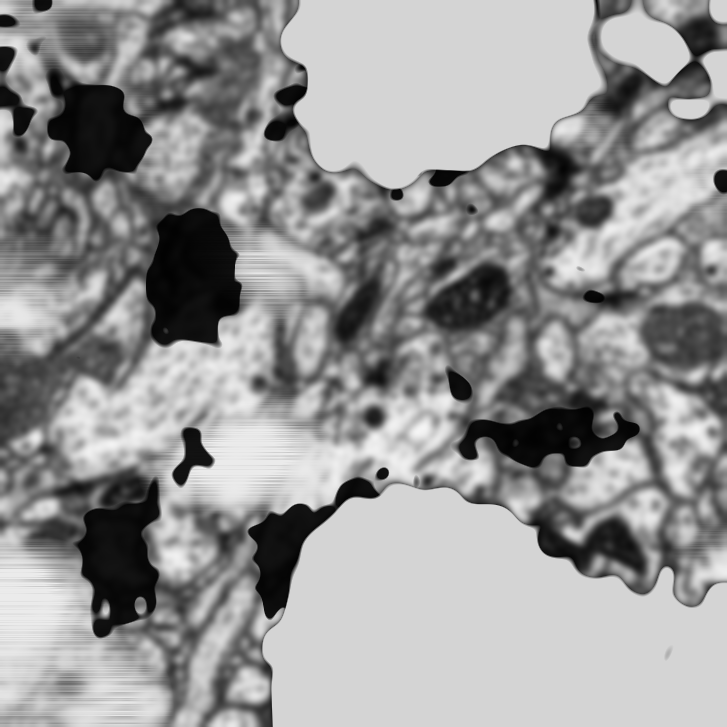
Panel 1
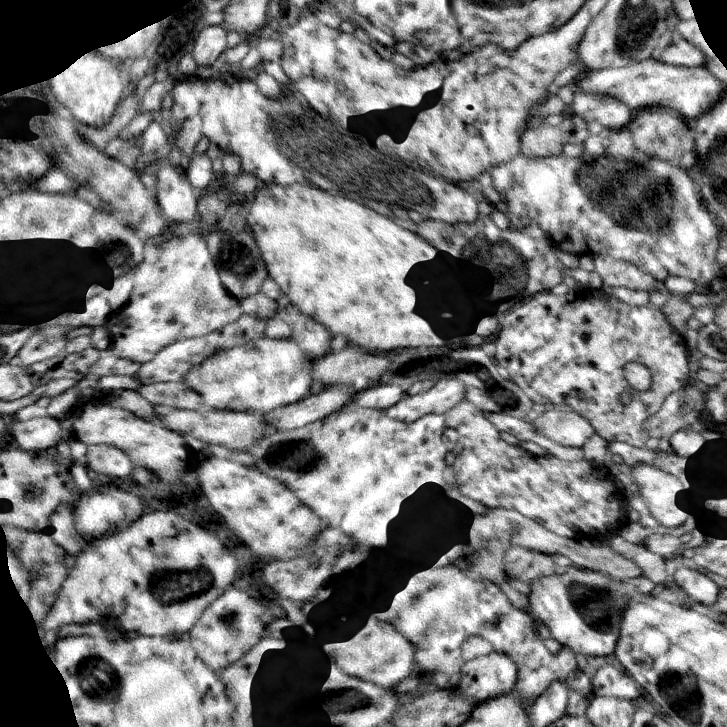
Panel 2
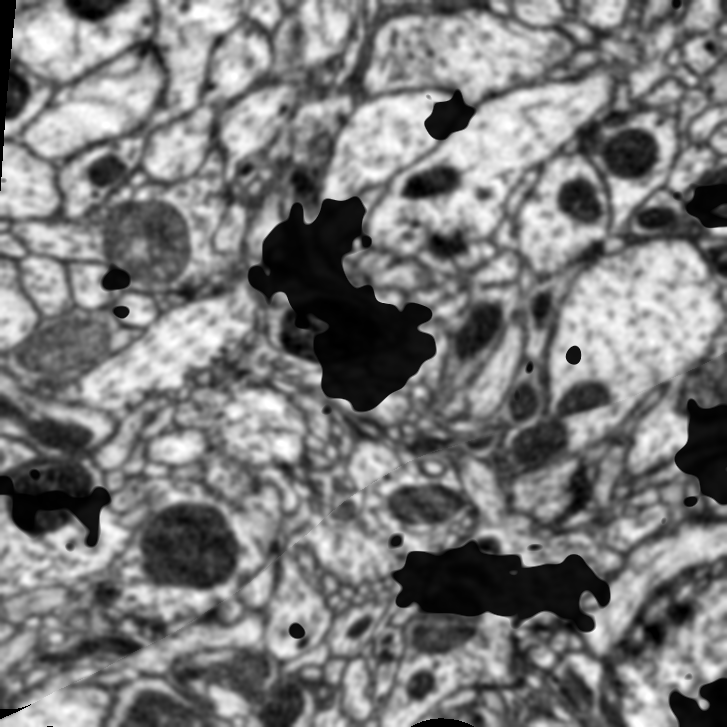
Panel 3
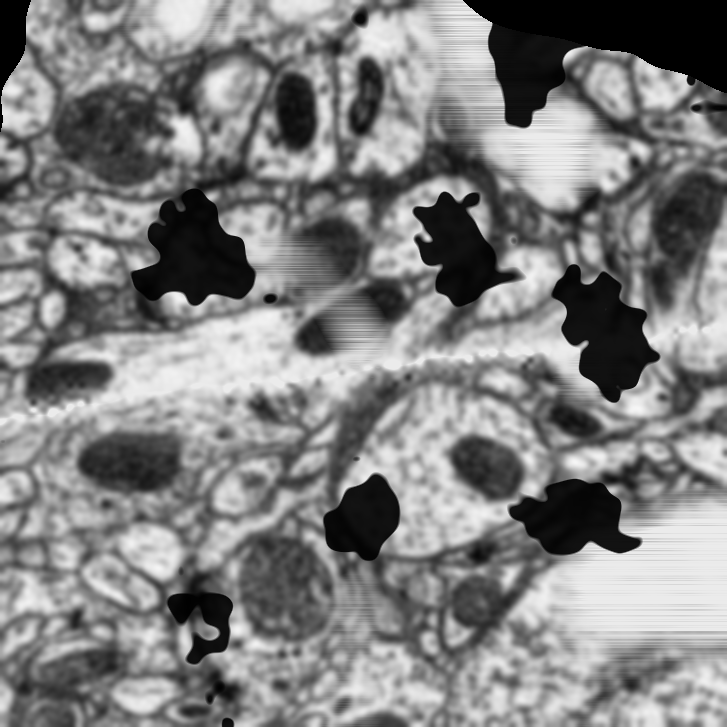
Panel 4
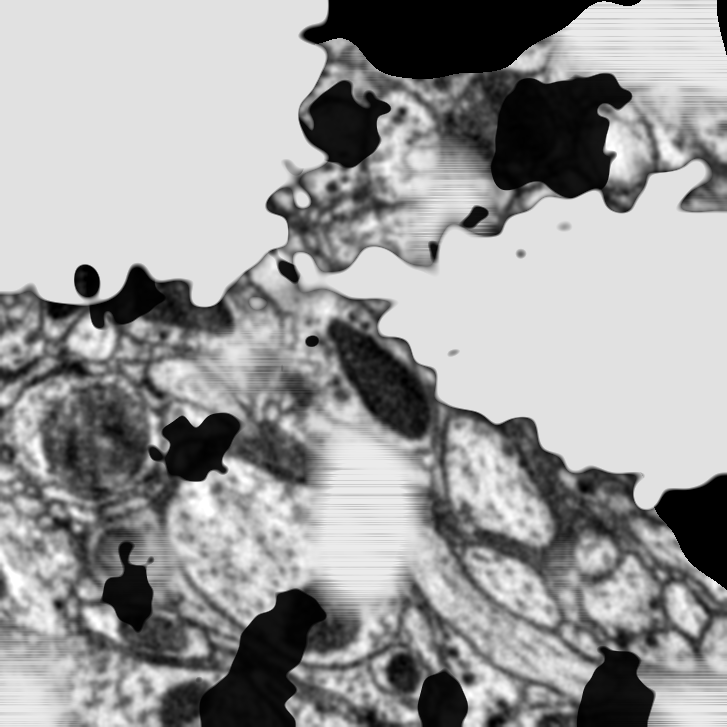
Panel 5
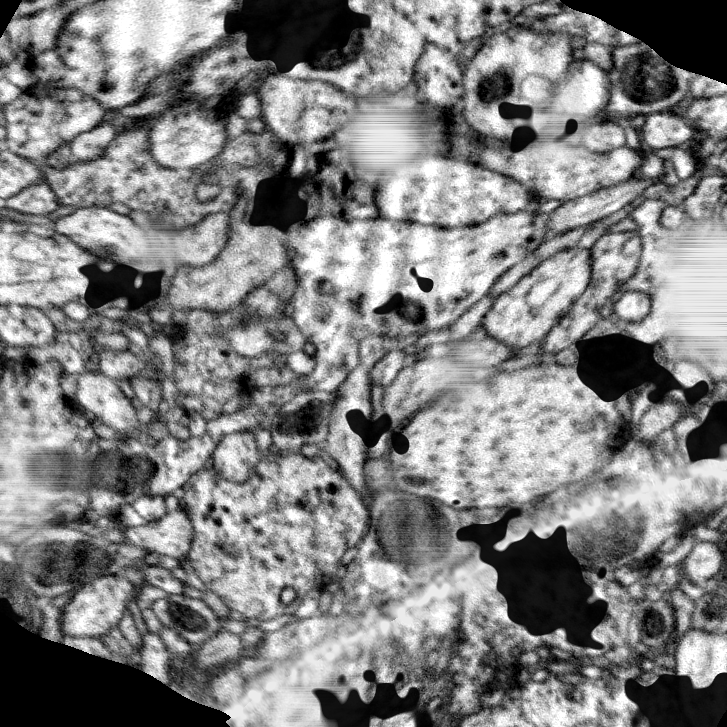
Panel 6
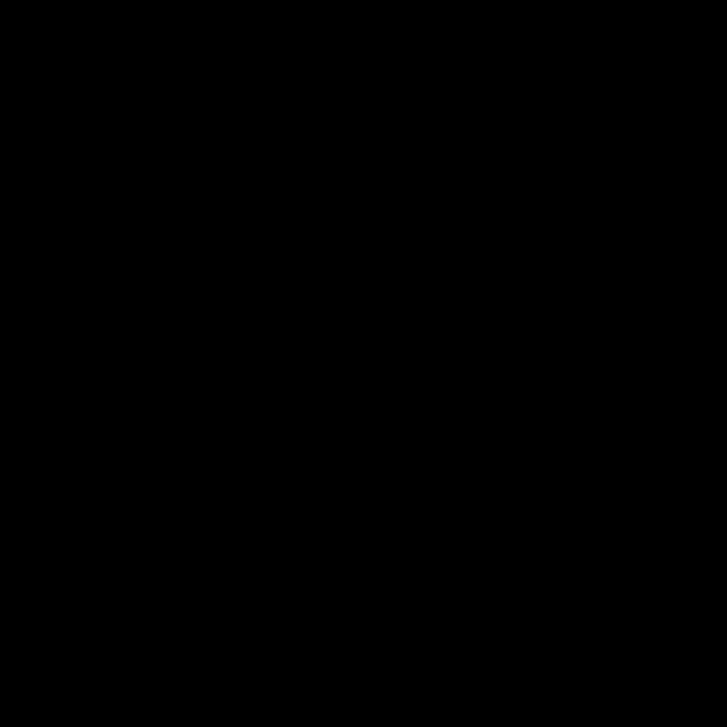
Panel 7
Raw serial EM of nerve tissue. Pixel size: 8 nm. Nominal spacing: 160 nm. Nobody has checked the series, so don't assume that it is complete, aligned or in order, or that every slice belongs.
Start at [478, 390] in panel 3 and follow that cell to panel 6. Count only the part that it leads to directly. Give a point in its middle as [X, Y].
[414, 385]

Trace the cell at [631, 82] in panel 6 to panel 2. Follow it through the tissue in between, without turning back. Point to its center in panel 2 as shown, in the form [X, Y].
[18, 486]

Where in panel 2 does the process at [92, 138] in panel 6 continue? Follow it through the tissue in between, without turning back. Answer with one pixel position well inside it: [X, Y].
[548, 708]

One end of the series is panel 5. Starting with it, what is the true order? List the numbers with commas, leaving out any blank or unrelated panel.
5, 4, 2, 6, 1, 3

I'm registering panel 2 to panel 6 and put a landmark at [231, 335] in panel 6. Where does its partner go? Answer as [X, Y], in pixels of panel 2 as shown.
[510, 488]

